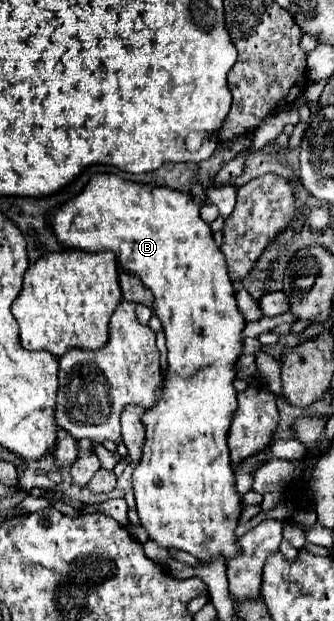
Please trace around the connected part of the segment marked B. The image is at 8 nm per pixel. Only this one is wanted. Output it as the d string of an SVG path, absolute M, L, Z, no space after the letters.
M96 174L88 186L72 200L50 212L54 234L66 248L86 252L110 250L116 254L120 266L136 274L146 288L152 290L152 310L162 322L168 346L168 372L156 404L142 414L146 428L146 442L142 460L132 474L136 512L140 524L162 548L178 548L200 562L212 562L218 556L224 560L238 554L238 540L234 528L238 526L242 504L236 494L236 478L228 454L228 428L236 412L236 362L242 354L242 330L246 320L238 310L232 280L228 276L222 250L212 238L210 226L200 218L200 206L184 192L166 186L146 186L126 182L116 174Z

